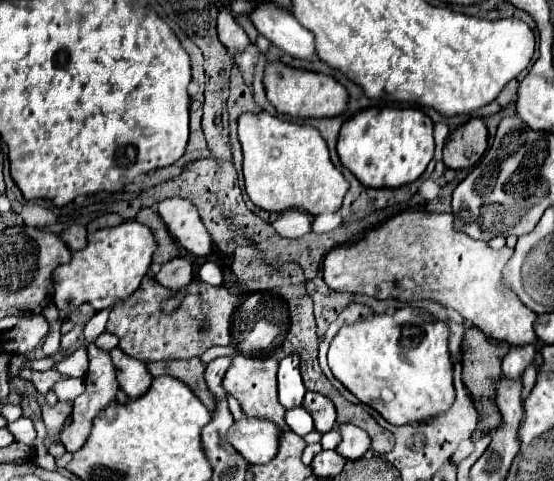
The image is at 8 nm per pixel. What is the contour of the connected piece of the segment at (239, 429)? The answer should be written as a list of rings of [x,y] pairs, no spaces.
[[[242,418],[226,434],[248,464],[268,464],[278,452],[278,436],[278,426],[258,418]]]

